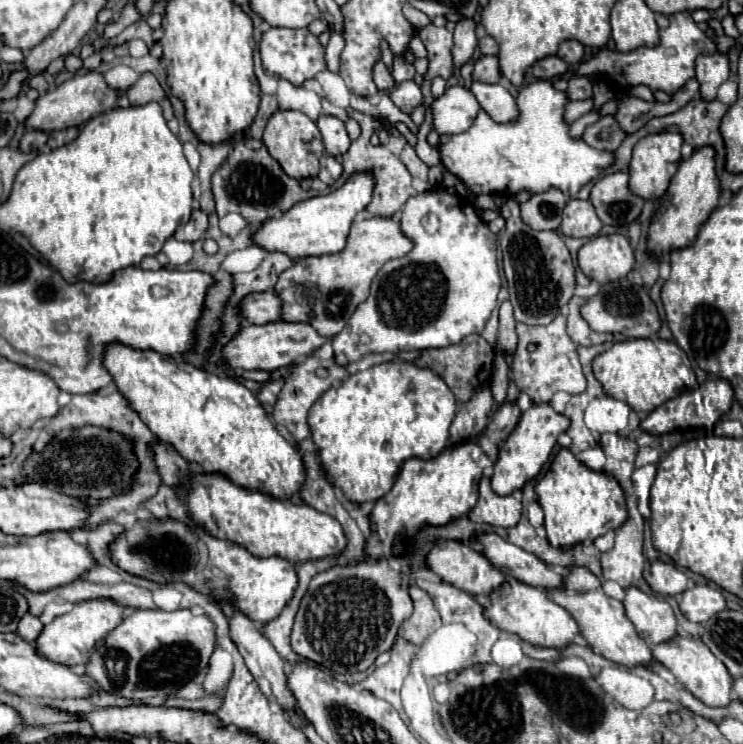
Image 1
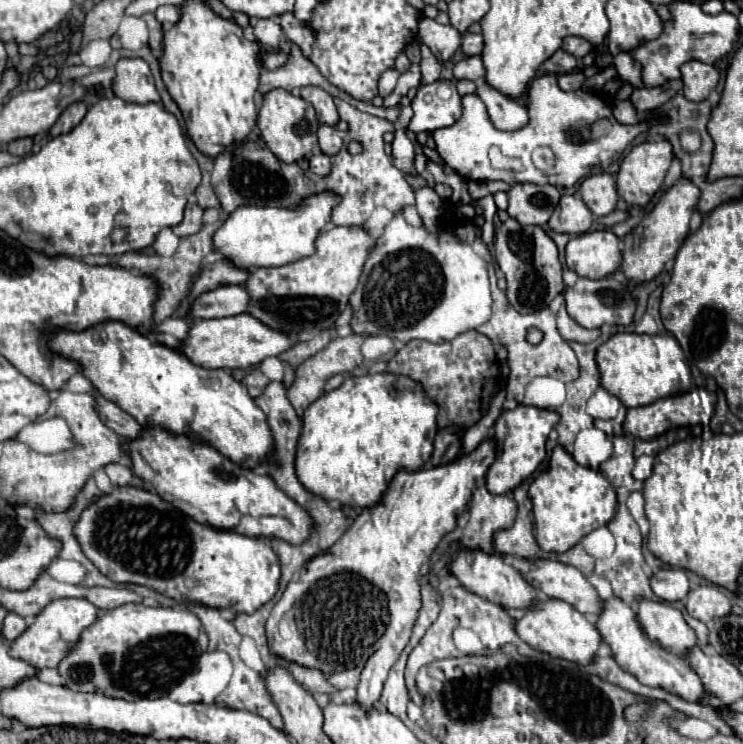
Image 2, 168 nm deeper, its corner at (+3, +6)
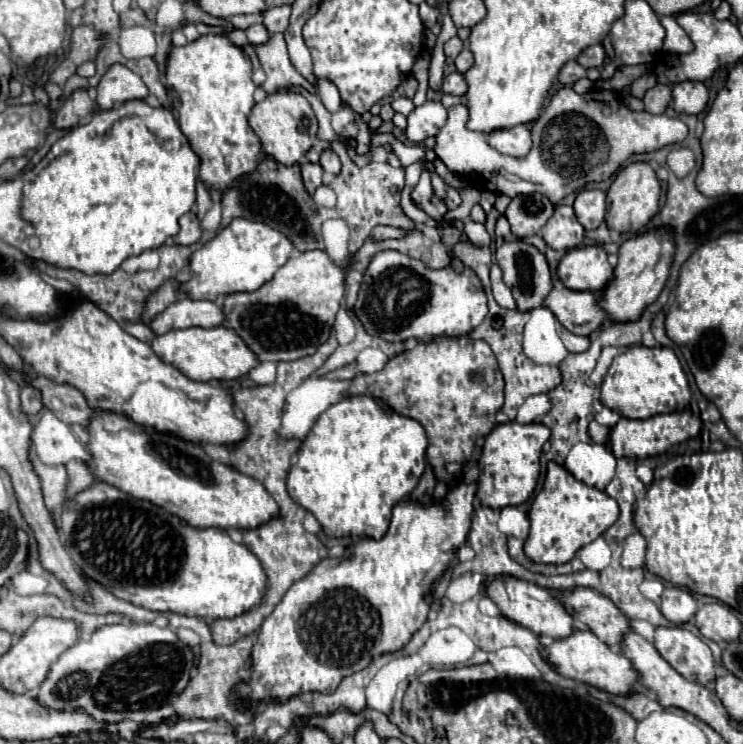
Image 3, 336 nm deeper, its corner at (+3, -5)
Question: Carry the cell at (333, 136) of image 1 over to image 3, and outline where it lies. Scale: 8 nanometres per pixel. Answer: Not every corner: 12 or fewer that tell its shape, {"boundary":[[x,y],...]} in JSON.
{"boundary":[[332,149],[320,155],[320,165],[332,175],[340,173],[340,159]]}

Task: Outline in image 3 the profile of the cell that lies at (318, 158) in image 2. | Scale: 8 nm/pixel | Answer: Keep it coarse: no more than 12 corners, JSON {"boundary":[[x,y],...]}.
{"boundary":[[302,161],[302,179],[310,195],[322,185],[322,167]]}

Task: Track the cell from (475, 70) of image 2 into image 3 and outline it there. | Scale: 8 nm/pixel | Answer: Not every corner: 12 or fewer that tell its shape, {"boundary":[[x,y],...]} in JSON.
{"boundary":[[450,73],[442,91],[464,95],[466,83],[462,73]]}

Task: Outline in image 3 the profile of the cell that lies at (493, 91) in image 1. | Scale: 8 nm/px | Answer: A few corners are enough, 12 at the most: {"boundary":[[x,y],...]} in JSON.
{"boundary":[[526,125],[492,131],[488,143],[512,157],[526,157],[532,147]]}

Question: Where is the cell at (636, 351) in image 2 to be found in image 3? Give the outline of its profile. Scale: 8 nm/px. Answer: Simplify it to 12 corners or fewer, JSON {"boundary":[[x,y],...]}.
{"boundary":[[670,347],[614,357],[600,401],[628,419],[684,411],[692,397]]}

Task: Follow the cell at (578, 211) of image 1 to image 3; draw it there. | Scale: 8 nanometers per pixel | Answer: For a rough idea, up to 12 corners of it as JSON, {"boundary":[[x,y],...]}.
{"boundary":[[558,205],[540,233],[552,249],[582,243],[572,207]]}

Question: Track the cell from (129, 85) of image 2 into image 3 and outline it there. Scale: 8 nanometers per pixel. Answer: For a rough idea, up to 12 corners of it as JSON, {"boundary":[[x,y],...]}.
{"boundary":[[114,63],[96,87],[100,109],[144,99],[148,87]]}

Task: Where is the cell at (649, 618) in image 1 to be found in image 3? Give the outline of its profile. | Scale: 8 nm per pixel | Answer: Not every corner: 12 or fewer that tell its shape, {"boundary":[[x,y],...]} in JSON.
{"boundary":[[658,627],[654,647],[686,679],[716,679],[710,647],[682,627]]}

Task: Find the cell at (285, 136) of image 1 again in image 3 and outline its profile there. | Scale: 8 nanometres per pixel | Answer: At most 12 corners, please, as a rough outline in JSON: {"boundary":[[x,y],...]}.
{"boundary":[[276,91],[248,123],[262,149],[288,167],[318,131],[300,93]]}

